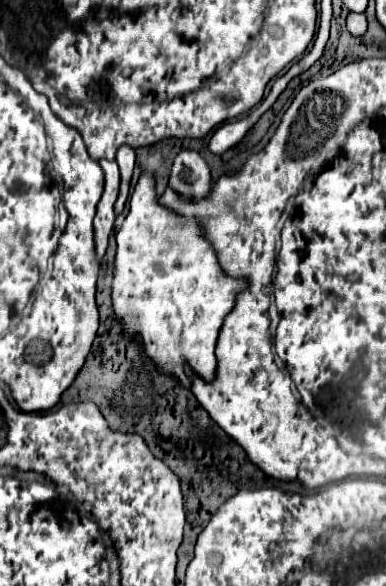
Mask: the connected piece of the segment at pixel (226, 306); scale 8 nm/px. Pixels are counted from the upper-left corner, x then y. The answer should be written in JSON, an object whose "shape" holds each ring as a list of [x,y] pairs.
{"shape":[[[150,174],[140,176],[134,194],[130,196],[130,212],[116,234],[116,242],[118,250],[114,262],[116,270],[112,282],[112,302],[116,318],[124,324],[126,338],[142,340],[146,356],[152,358],[162,372],[174,374],[186,388],[190,388],[190,378],[184,374],[184,362],[188,362],[200,378],[212,380],[216,370],[214,348],[218,332],[222,328],[224,316],[232,310],[236,294],[246,288],[246,280],[236,280],[222,272],[214,248],[202,236],[198,218],[178,216],[158,204],[158,196],[154,192],[154,178]]]}

